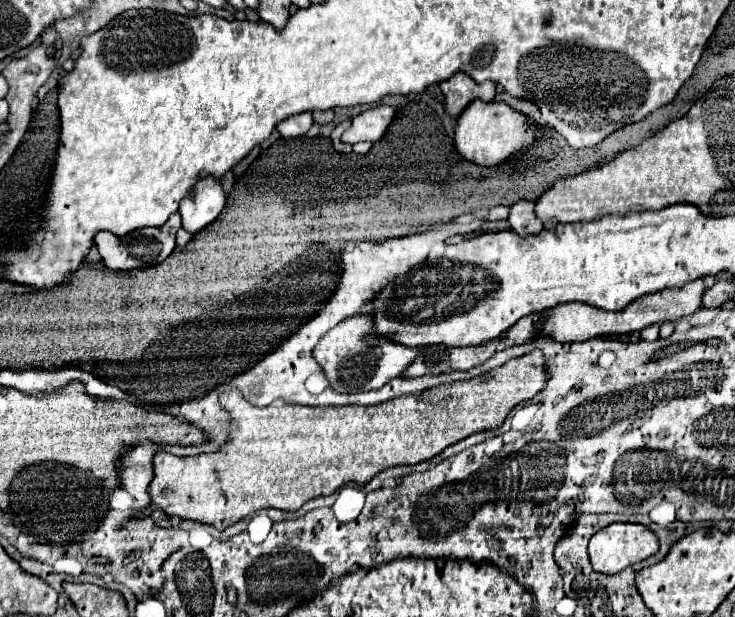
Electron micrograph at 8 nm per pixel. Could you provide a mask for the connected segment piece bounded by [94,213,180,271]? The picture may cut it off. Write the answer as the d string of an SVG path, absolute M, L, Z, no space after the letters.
M174 213L162 227L158 227L156 235L154 237L146 237L146 235L138 235L138 237L132 237L132 233L124 235L124 237L118 237L118 235L112 235L110 231L100 231L94 239L100 255L102 255L102 261L108 269L112 271L130 271L130 269L138 269L138 267L152 267L152 265L158 265L162 263L176 247L176 231L180 229L180 215Z

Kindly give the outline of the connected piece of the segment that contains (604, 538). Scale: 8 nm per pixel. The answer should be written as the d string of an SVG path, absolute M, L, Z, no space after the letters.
M612 523L612 525L600 529L596 535L592 535L590 545L588 545L588 555L590 555L590 563L592 563L594 571L606 573L606 575L620 573L622 569L648 559L656 551L658 551L656 535L652 531L648 531L648 527L638 525L638 523Z

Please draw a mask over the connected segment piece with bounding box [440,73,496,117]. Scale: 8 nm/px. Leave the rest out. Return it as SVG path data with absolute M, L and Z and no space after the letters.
M456 73L452 79L446 79L440 83L440 89L446 97L446 113L450 117L456 117L462 113L462 109L472 101L472 99L482 99L482 101L492 101L496 95L496 85L494 83L474 83L470 75Z

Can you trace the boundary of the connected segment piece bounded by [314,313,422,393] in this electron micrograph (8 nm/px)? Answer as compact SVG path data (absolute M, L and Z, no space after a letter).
M368 313L348 317L328 335L324 335L314 349L314 357L322 365L330 385L340 393L380 389L388 381L400 377L422 353L420 347L418 351L412 351L412 347L400 347L400 343L386 343L386 339L380 339L380 335L376 335L376 339L364 339L364 335L368 335L368 327L372 327L372 323L368 323Z

